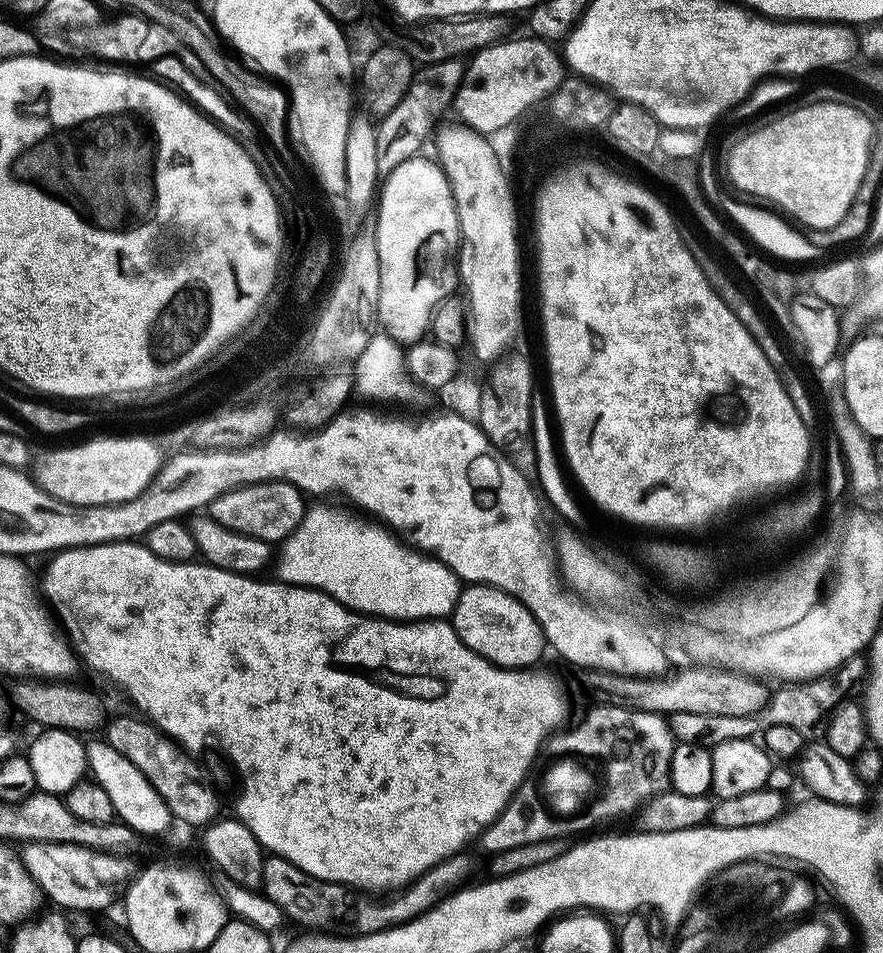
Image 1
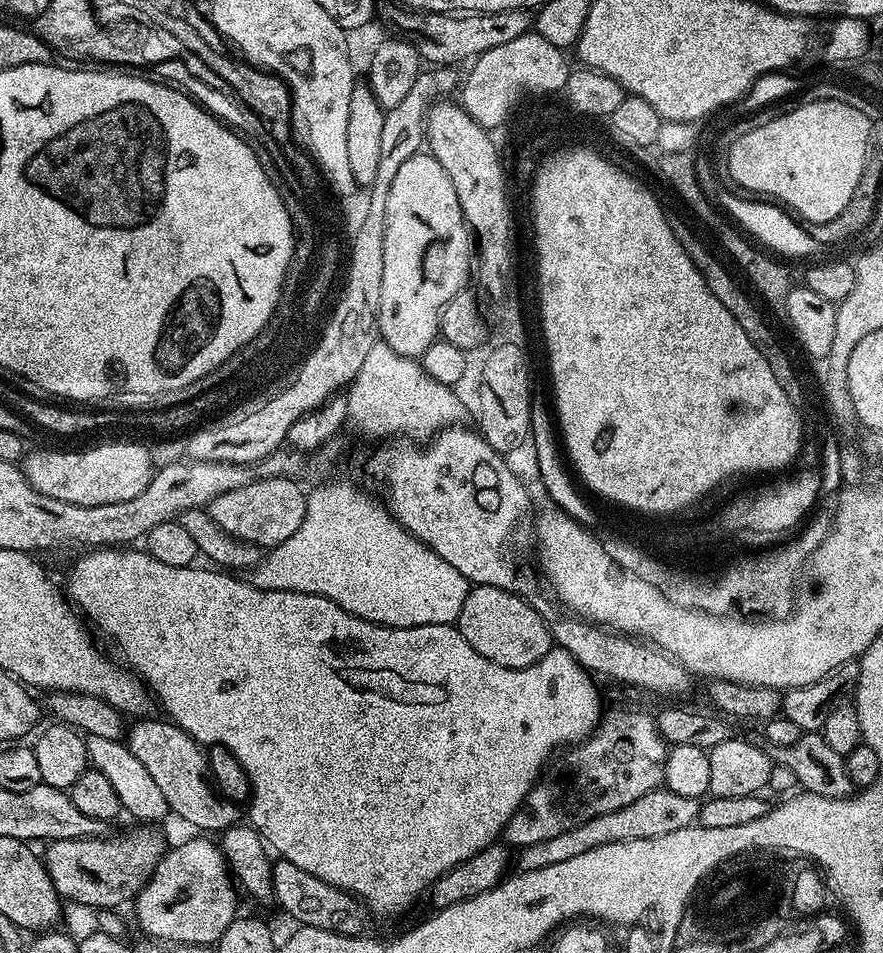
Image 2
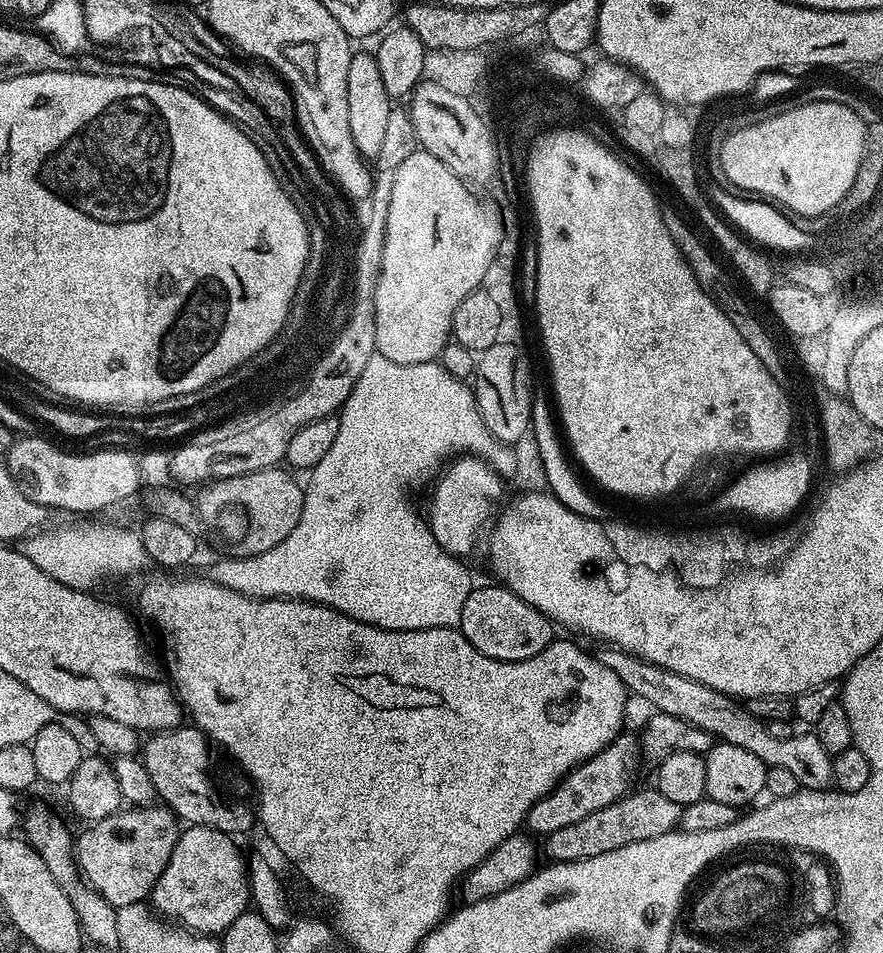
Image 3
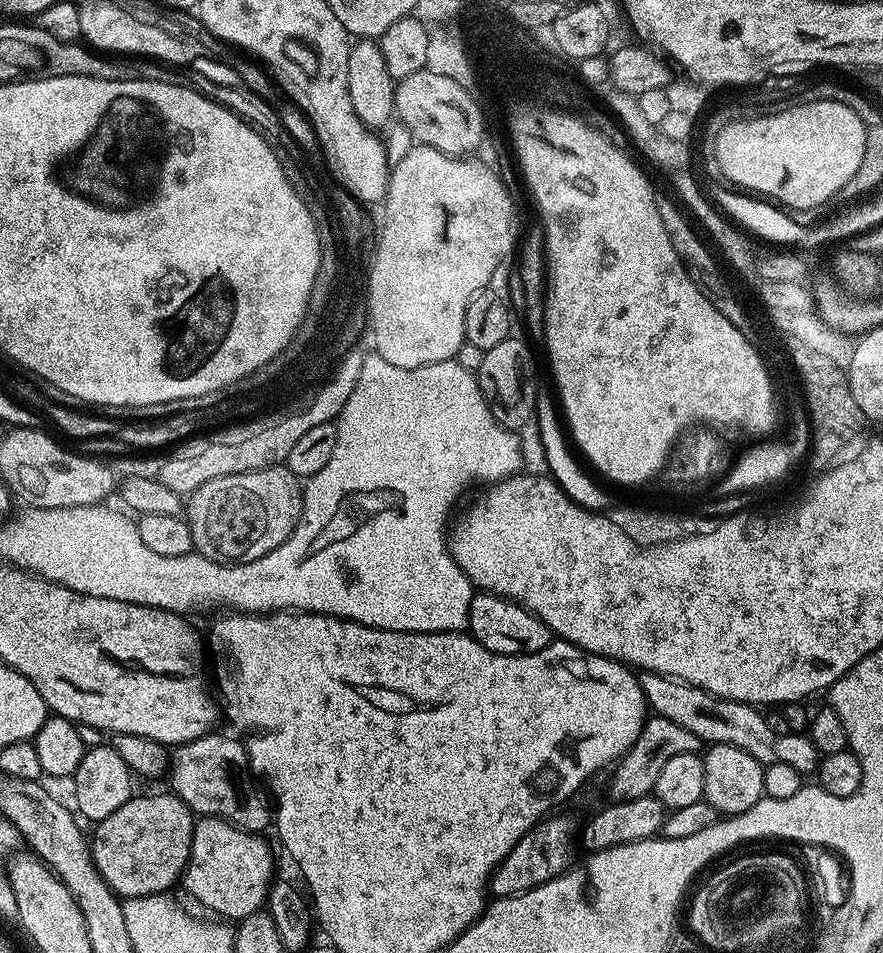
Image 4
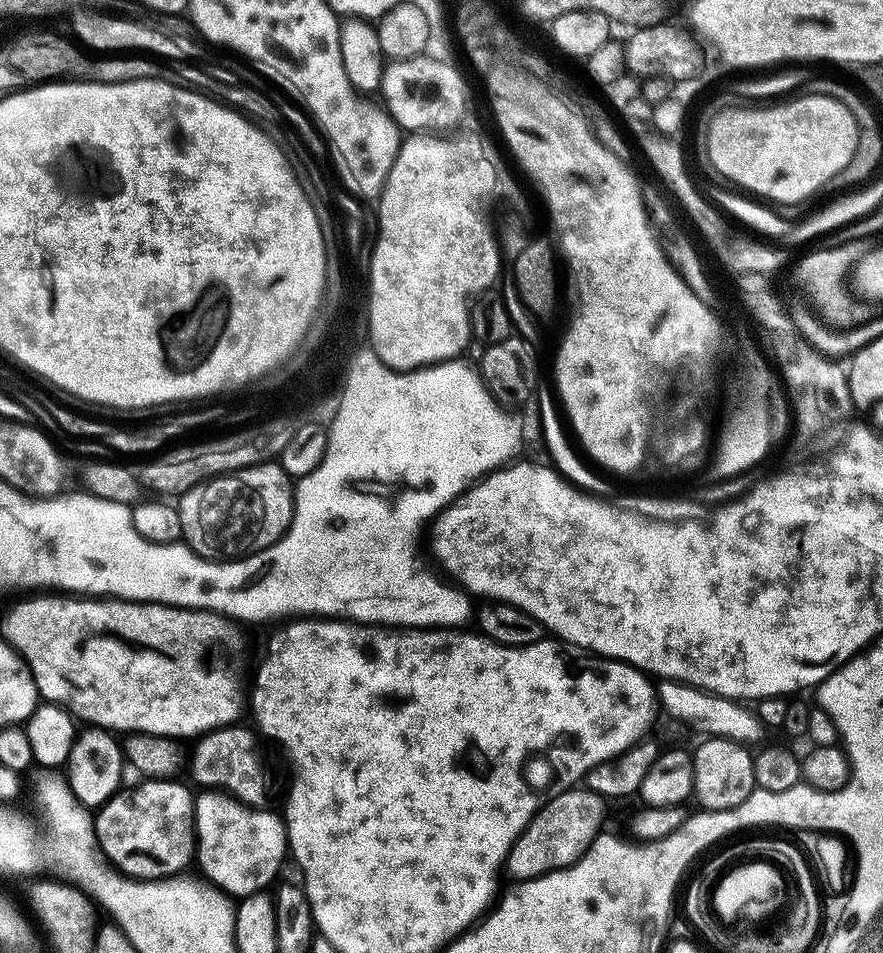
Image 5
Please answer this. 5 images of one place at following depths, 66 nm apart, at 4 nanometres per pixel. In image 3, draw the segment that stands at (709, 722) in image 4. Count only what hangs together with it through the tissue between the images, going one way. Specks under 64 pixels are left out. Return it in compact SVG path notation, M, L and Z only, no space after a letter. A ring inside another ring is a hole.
M608 646L599 653L599 660L614 670L618 678L622 678L625 688L633 697L641 696L657 712L665 712L674 718L682 718L702 730L706 730L717 741L742 746L754 754L768 768L783 766L784 769L794 773L798 778L801 789L809 792L823 792L833 787L832 783L832 757L827 750L818 742L815 731L804 730L799 734L791 736L776 736L771 727L759 716L754 716L747 707L740 708L735 699L723 696L722 693L714 691L710 686L702 682L694 682L685 676L679 676L669 668L663 668L657 664L651 664L645 660L639 660L637 656L631 656L628 652L622 652L615 647Z

